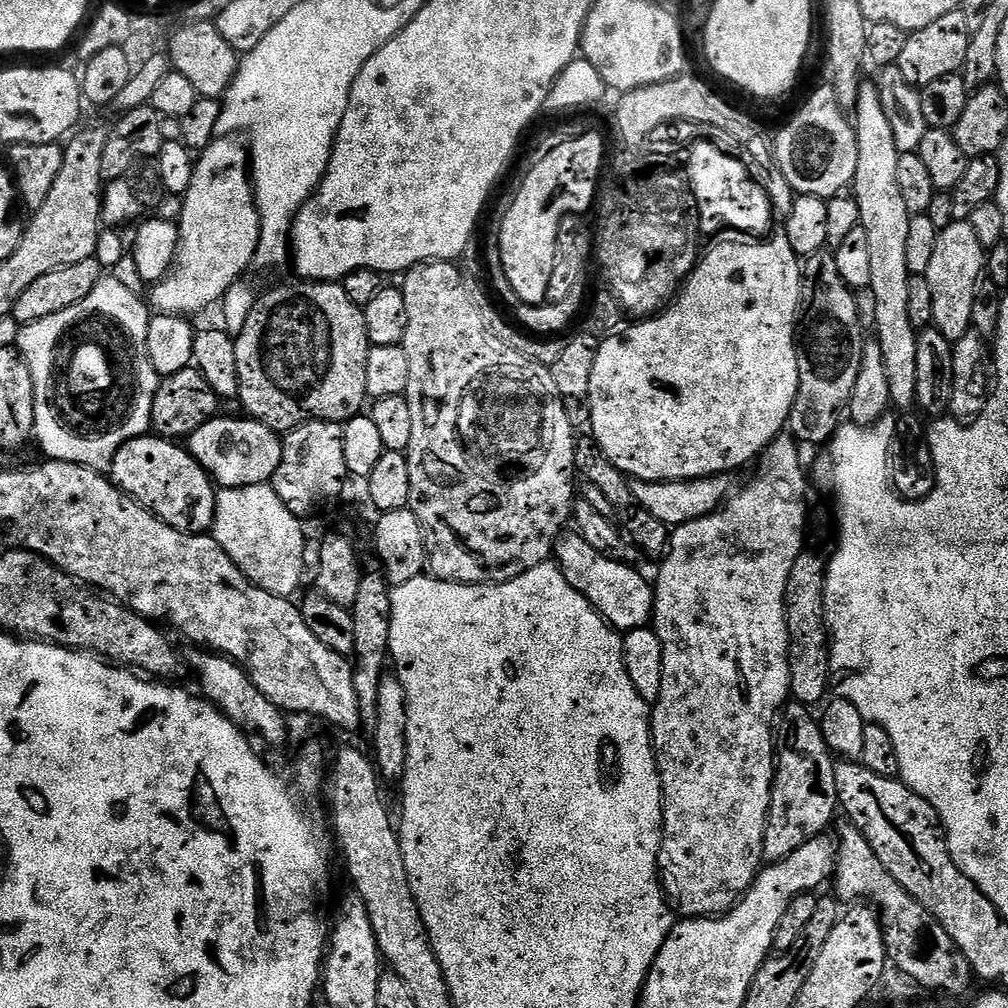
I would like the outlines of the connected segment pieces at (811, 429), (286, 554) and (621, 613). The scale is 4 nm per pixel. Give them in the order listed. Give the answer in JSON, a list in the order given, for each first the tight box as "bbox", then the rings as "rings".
[{"bbox":[788,250,866,445],"rings":[[[825,250],[807,257],[802,264],[802,287],[800,290],[800,310],[798,313],[796,353],[798,354],[798,394],[788,416],[788,428],[801,445],[827,445],[832,435],[839,430],[848,411],[848,403],[854,394],[854,382],[858,382],[858,370],[862,366],[862,350],[866,343],[866,331],[859,324],[855,305],[855,291],[842,282],[838,272],[835,251]]]},{"bbox":[211,483,304,598],"rings":[[[271,483],[220,488],[211,535],[251,584],[275,596],[292,598],[304,580],[304,528],[300,524],[301,517],[285,506]]]},{"bbox":[554,530,654,633],"rings":[[[576,530],[561,532],[556,539],[554,560],[559,564],[566,582],[570,582],[578,594],[587,598],[613,628],[626,633],[635,628],[643,628],[651,621],[654,588],[649,577],[647,580],[638,569],[632,568],[636,566],[598,554],[598,550],[594,550],[594,546],[590,546],[590,542],[586,542],[586,538],[582,538]]]}]

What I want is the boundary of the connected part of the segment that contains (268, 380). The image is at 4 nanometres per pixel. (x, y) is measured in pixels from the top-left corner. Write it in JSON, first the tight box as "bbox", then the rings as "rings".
{"bbox":[235,282,369,434],"rings":[[[295,282],[284,284],[273,292],[268,292],[257,299],[254,310],[250,310],[250,318],[246,318],[246,326],[235,337],[238,350],[238,376],[240,378],[239,403],[244,403],[244,408],[251,419],[262,422],[277,434],[289,432],[308,420],[334,420],[343,422],[361,415],[365,411],[366,401],[369,399],[366,390],[366,358],[368,357],[369,343],[366,334],[366,318],[364,310],[350,302],[350,294],[346,294],[343,283],[340,282]]]}

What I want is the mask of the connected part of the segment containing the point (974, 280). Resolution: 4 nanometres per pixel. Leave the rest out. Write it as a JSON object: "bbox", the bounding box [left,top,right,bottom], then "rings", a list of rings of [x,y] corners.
{"bbox":[926,222,986,342],"rings":[[[954,222],[940,229],[930,270],[926,273],[930,291],[934,294],[933,325],[951,342],[961,340],[973,331],[972,311],[976,287],[986,272],[986,249],[978,242],[971,222]]]}

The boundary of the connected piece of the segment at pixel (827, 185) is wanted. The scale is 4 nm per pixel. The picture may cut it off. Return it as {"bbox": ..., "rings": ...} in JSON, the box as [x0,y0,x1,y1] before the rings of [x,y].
{"bbox":[774,86,858,198],"rings":[[[825,86],[825,88],[816,88],[808,97],[804,100],[804,105],[793,114],[788,120],[788,125],[781,130],[780,133],[775,133],[774,136],[774,147],[776,149],[776,161],[778,166],[782,170],[782,174],[786,174],[786,182],[790,182],[793,193],[802,196],[823,196],[825,198],[831,198],[834,196],[841,195],[845,191],[844,188],[853,183],[856,178],[856,171],[858,170],[858,142],[856,141],[856,129],[854,127],[853,121],[850,119],[849,113],[844,110],[844,108],[838,102],[838,96],[835,90],[831,86]]]}

